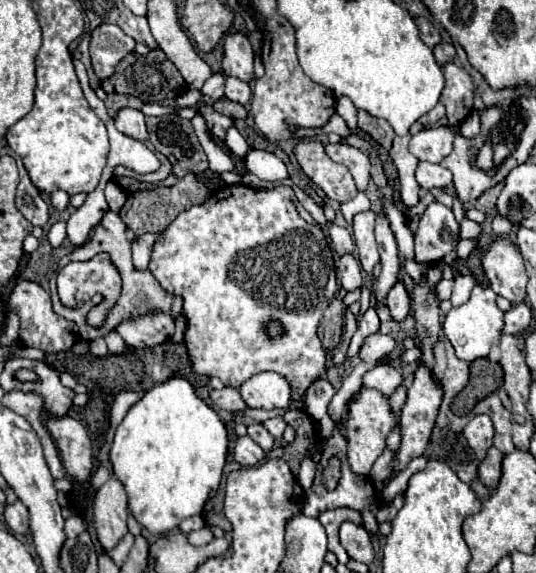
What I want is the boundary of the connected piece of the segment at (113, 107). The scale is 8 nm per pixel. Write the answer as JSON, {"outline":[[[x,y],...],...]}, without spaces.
{"outline":[[[109,94],[107,100],[105,100],[105,106],[107,106],[109,114],[115,116],[121,108],[127,108],[127,106],[129,108],[141,108],[143,102],[135,96],[129,96],[129,94]]]}

